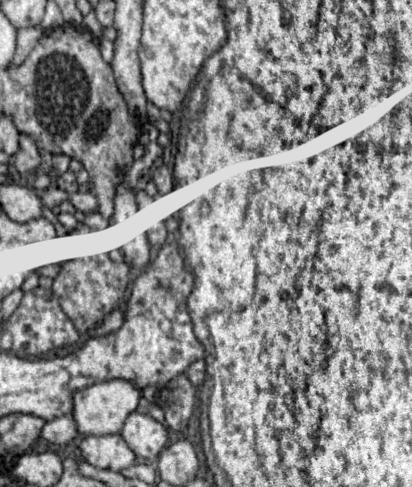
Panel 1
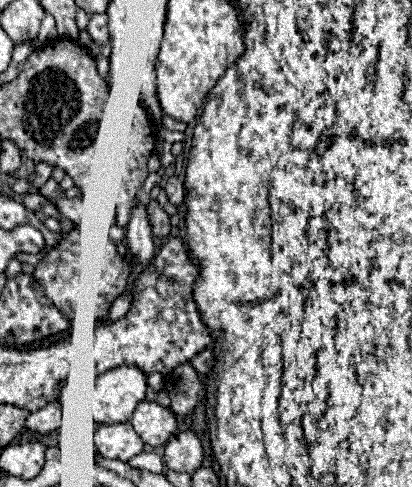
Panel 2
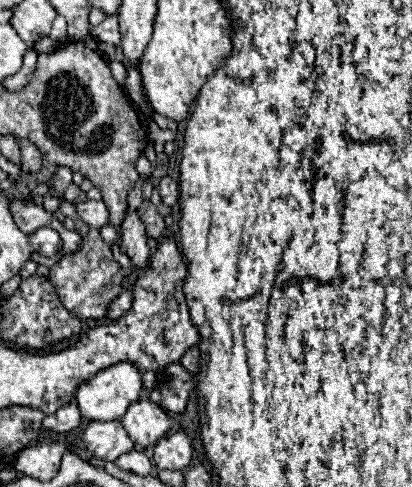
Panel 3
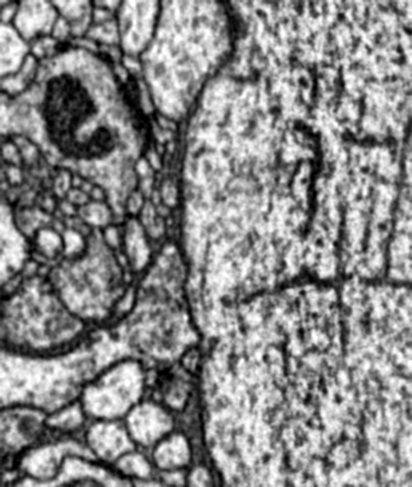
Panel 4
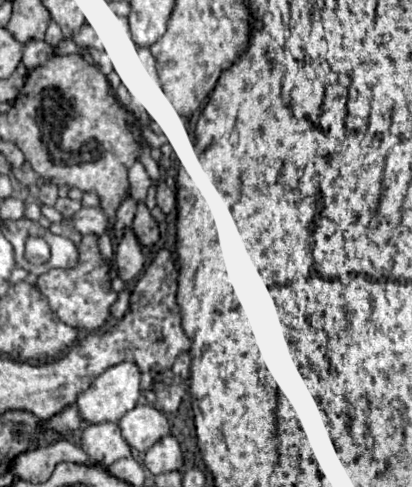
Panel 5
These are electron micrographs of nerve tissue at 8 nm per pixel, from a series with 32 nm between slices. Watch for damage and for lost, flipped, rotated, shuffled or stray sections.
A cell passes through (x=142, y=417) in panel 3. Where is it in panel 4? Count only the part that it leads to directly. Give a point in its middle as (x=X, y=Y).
(x=148, y=421)

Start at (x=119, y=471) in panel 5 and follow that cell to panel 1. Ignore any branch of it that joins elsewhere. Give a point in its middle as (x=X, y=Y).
(x=143, y=472)

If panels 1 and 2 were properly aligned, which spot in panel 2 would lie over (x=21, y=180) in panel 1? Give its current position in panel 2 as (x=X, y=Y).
(x=2, y=184)

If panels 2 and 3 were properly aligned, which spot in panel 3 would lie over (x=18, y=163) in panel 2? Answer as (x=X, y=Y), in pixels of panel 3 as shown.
(x=39, y=165)

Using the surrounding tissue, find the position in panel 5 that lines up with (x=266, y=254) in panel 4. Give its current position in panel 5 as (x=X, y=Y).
(x=275, y=249)

